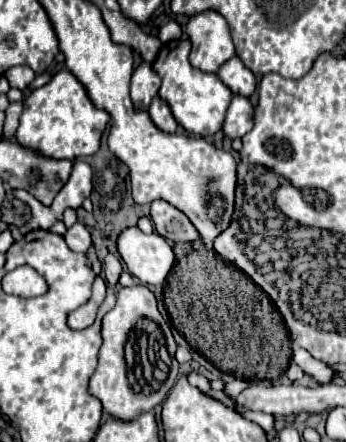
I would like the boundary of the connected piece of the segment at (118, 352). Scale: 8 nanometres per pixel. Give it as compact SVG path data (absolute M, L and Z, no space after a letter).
M134 285L134 287L120 287L118 291L118 299L116 299L116 305L112 311L108 311L104 315L104 321L102 321L102 347L100 347L100 355L98 355L98 367L94 371L94 375L90 377L90 383L88 383L88 391L90 395L94 395L104 411L114 417L114 419L122 419L122 421L130 421L130 419L136 419L142 411L152 411L158 403L162 403L170 391L170 387L174 385L174 381L177 380L178 367L176 363L172 361L170 365L170 373L168 377L156 387L156 391L152 393L136 393L130 383L128 383L128 377L126 377L126 361L124 361L124 343L128 341L128 335L132 331L132 327L138 323L138 319L150 319L154 323L158 323L158 327L164 327L164 339L168 343L168 353L174 355L174 349L176 349L176 343L174 343L174 337L170 333L170 327L168 323L162 319L162 315L158 313L158 307L156 307L156 297L152 295L152 291L144 285Z

